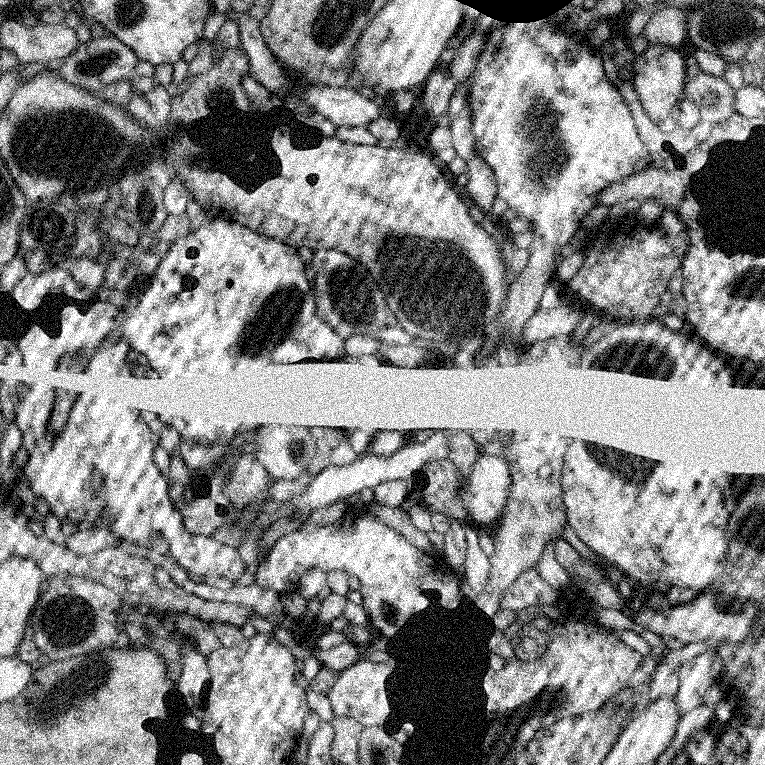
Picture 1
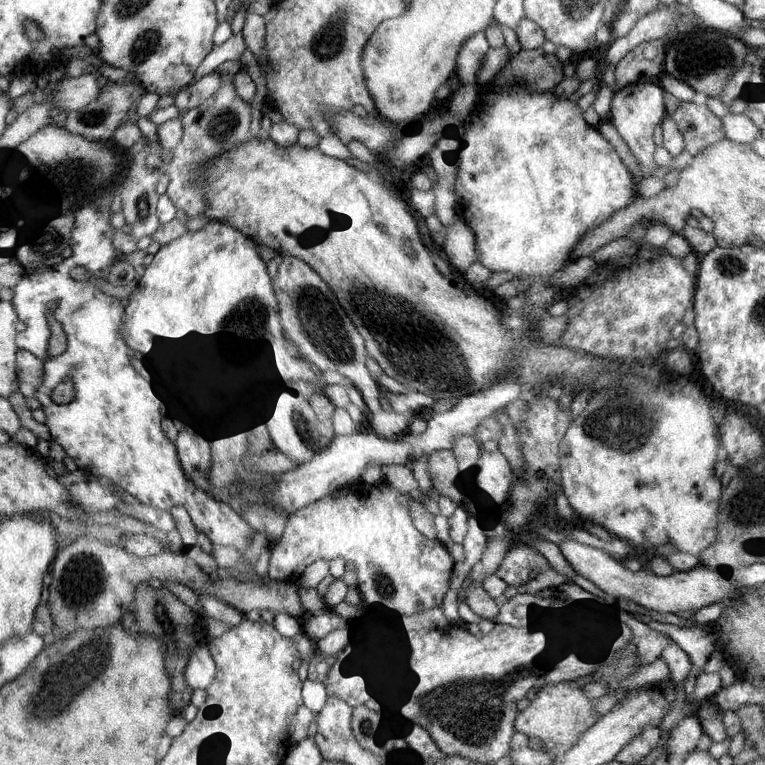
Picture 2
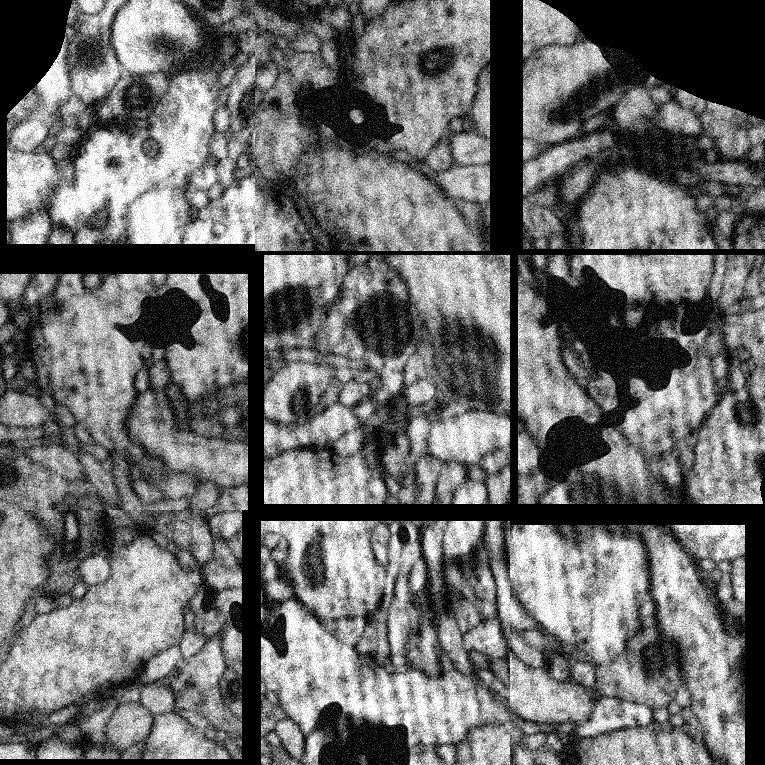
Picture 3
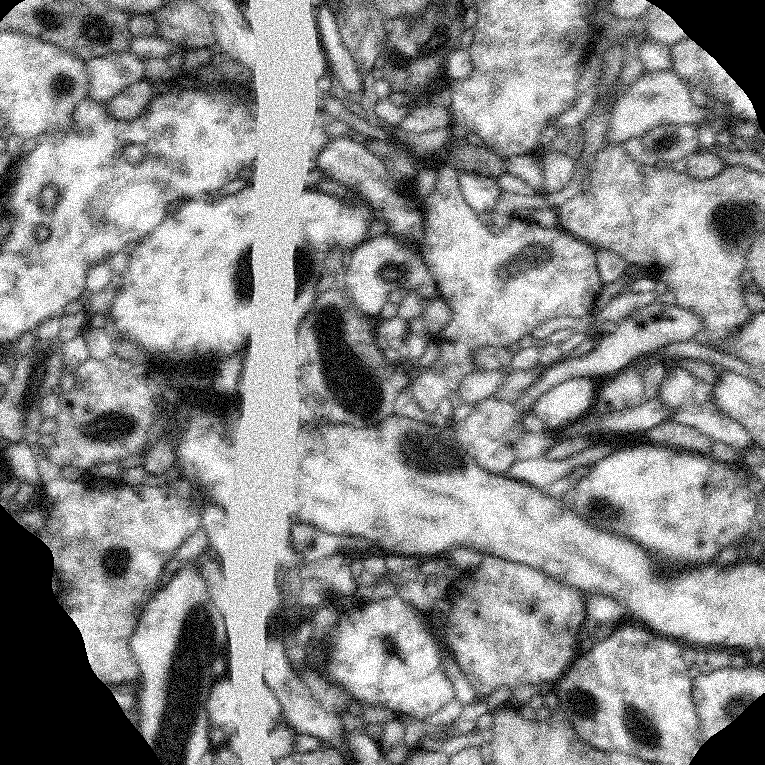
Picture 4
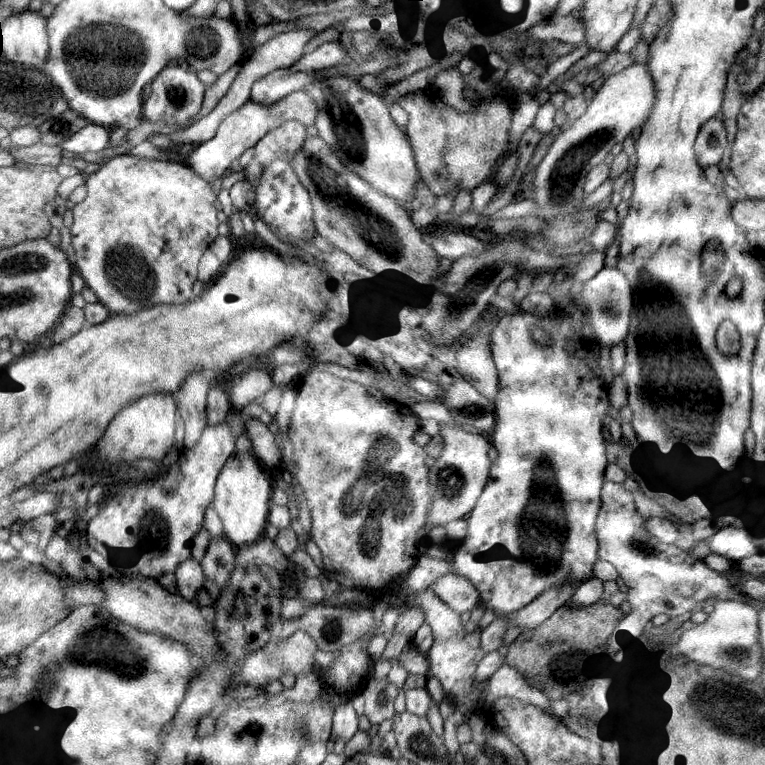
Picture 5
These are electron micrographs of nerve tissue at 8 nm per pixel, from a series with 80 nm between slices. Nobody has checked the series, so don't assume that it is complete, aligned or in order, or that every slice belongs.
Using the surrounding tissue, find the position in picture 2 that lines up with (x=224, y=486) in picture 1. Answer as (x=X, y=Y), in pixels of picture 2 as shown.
(x=234, y=450)

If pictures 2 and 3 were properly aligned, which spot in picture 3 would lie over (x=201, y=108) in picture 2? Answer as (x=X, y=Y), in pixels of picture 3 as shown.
(x=295, y=57)

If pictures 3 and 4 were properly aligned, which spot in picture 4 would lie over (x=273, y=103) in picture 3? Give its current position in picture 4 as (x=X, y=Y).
(x=70, y=401)

